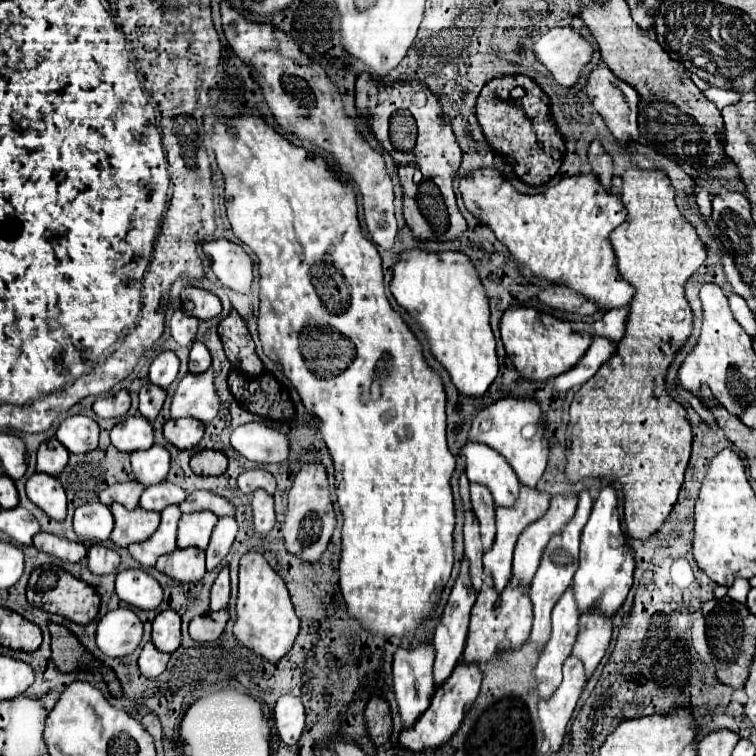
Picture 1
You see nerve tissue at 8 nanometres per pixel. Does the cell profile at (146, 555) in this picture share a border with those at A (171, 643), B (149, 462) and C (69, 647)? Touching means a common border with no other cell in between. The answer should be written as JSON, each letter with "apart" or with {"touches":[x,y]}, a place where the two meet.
{"A":"apart","B":"apart","C":"apart"}

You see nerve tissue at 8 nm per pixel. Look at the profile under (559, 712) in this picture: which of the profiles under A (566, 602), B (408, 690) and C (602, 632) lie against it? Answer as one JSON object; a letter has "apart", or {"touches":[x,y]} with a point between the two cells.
{"A":{"touches":[561,680]},"B":"apart","C":{"touches":[582,664]}}

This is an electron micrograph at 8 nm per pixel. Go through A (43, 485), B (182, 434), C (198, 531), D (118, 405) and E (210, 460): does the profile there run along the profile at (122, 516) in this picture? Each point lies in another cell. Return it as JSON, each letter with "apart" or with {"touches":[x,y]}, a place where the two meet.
{"A":"apart","B":"apart","C":"apart","D":"apart","E":"apart"}

